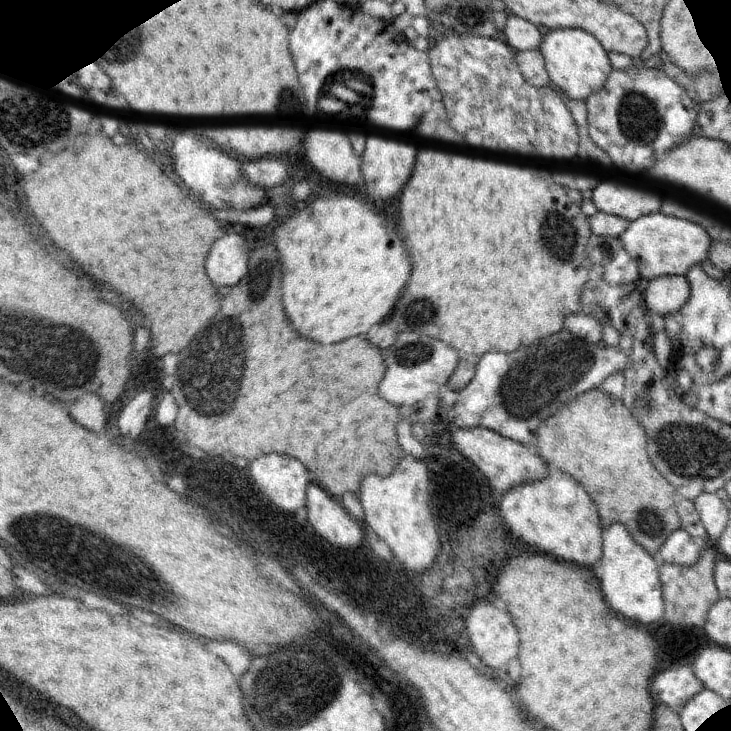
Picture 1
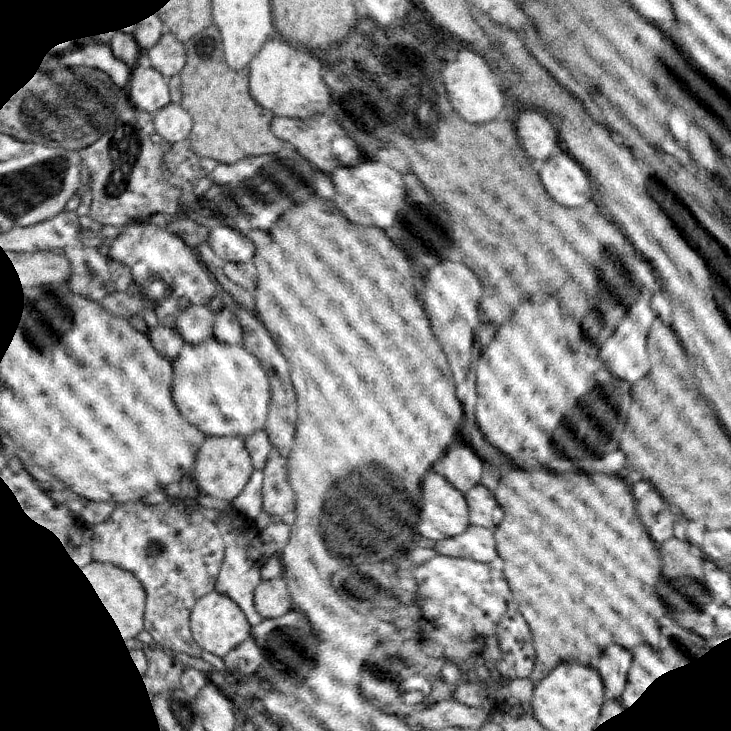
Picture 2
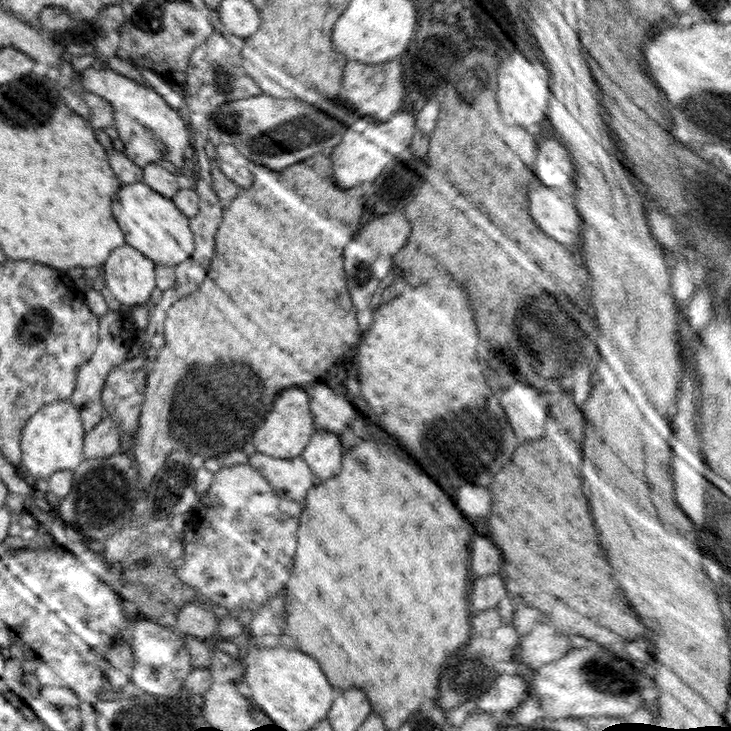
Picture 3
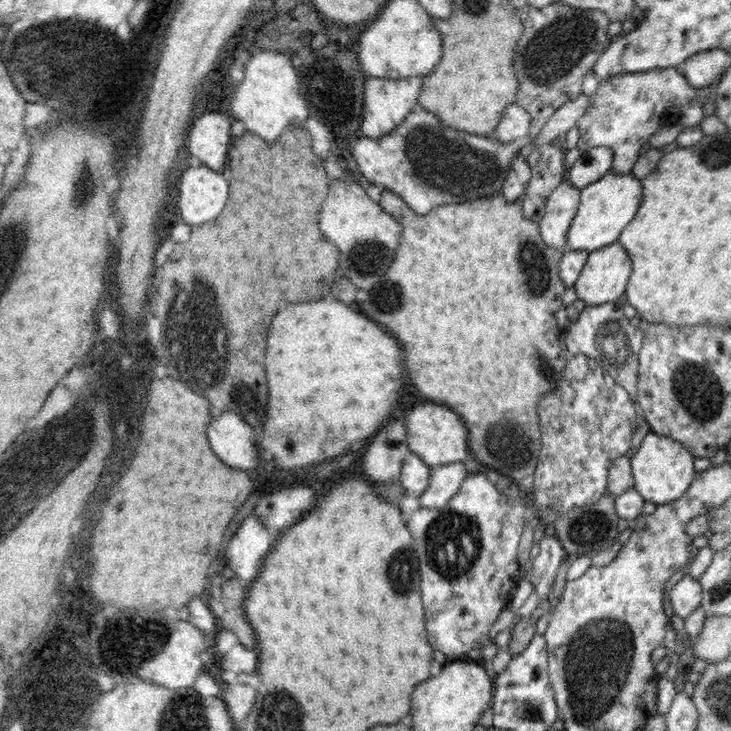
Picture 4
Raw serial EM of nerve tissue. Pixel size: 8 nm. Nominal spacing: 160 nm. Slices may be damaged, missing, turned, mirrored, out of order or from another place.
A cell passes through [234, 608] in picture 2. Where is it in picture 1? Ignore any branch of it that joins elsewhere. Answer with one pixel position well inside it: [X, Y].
[575, 63]

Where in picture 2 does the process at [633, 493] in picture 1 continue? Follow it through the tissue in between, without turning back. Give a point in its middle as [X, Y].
[228, 125]

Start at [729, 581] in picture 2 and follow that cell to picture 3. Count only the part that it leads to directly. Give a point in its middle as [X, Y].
[510, 690]

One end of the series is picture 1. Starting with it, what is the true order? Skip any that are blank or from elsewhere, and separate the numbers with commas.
1, 4, 3, 2

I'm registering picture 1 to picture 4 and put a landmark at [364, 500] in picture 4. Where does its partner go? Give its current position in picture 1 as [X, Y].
[303, 149]

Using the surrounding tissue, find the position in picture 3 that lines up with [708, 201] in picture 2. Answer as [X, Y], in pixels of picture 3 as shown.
[690, 330]

